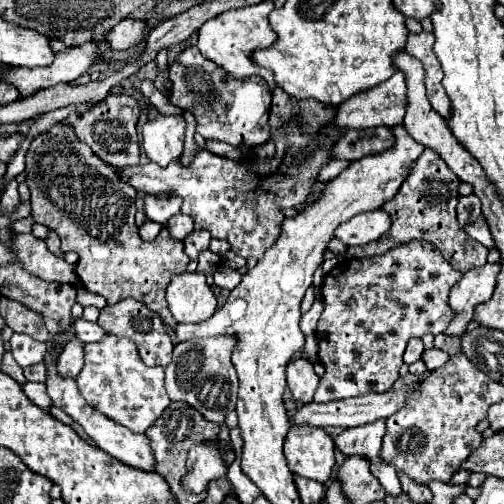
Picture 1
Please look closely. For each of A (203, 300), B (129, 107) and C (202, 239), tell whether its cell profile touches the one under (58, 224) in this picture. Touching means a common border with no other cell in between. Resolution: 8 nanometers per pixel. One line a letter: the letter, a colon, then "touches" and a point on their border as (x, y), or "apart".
A: touches (166, 298)
B: touches (88, 145)
C: touches (184, 250)

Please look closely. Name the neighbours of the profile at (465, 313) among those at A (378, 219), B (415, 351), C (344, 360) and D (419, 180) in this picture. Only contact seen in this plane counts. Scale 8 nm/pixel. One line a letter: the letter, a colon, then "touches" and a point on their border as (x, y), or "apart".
A: apart
B: apart
C: touches (450, 304)
D: touches (475, 267)

